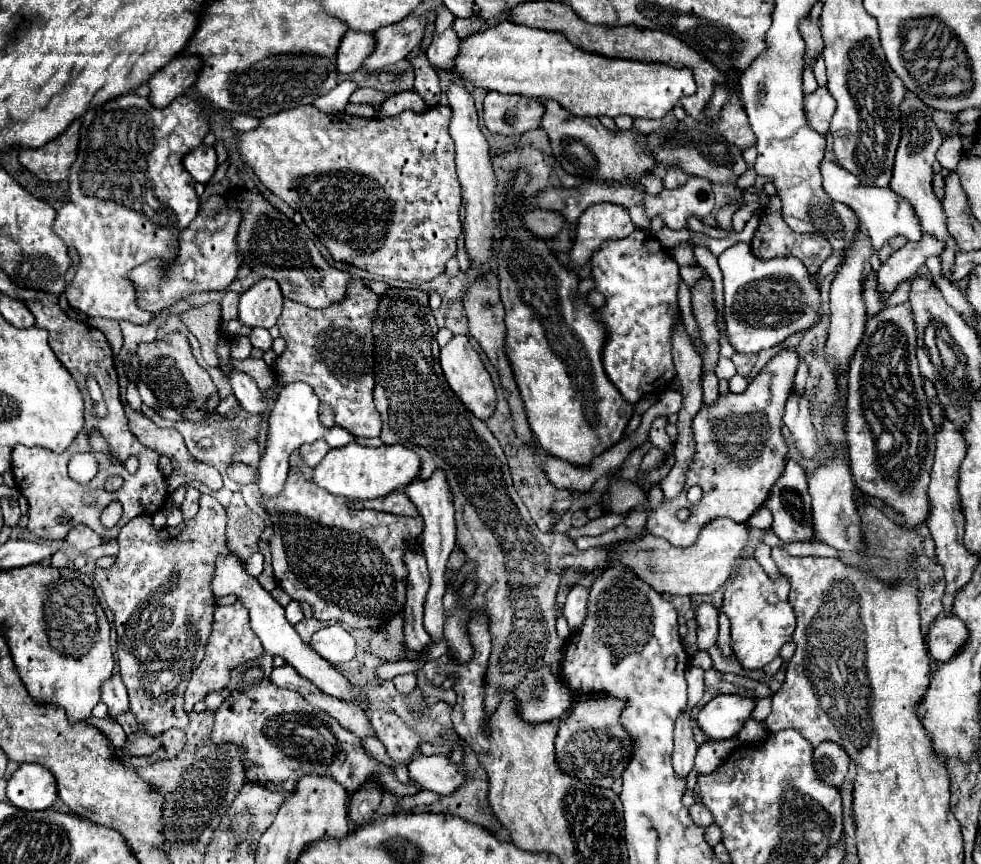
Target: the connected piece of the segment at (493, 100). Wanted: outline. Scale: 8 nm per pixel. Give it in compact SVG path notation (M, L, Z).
M489 92L483 106L485 126L491 134L501 136L521 136L527 130L535 130L543 116L543 104L539 100L519 94Z

